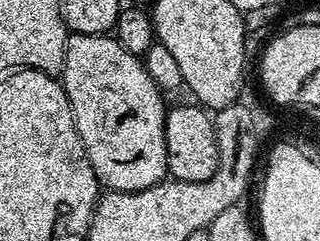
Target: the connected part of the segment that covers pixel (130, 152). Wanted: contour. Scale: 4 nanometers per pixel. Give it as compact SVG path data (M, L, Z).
M68 33L61 85L100 187L137 192L168 177L165 120L169 106L163 103L164 91L149 76L140 55L125 52L110 33Z

